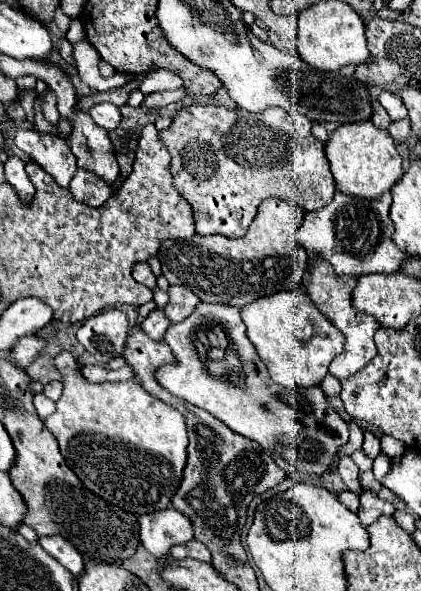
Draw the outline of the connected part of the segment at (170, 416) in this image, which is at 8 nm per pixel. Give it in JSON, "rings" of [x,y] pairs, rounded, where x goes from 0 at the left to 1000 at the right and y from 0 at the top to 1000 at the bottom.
{"rings":[[[143,596],[133,602],[133,619],[152,633],[152,667],[133,680],[133,697],[105,711],[109,724],[133,738],[143,751],[143,765],[171,799],[195,812],[195,819],[247,843],[252,849],[304,863],[323,873],[356,870],[404,856],[413,832],[428,822],[432,795],[442,785],[442,714],[437,707],[399,684],[361,673],[328,646],[242,646],[214,650],[195,640],[181,623],[181,609],[162,596]]]}

